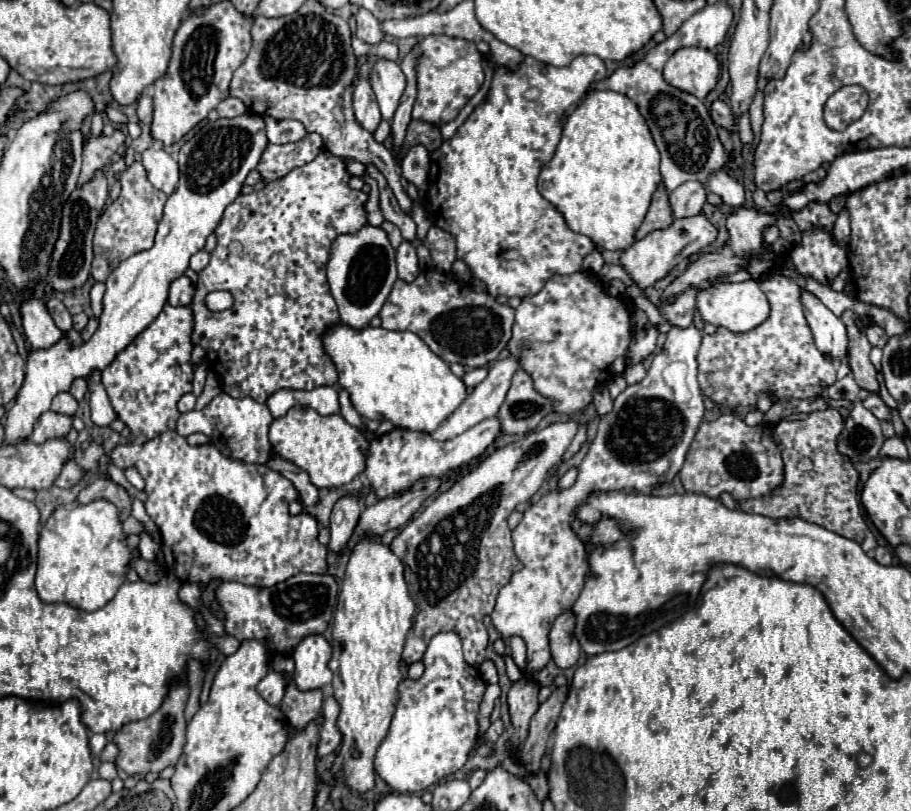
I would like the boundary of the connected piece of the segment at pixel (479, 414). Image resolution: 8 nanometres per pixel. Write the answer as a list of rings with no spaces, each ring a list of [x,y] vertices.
[[[509,355],[509,357],[505,357],[505,359],[495,361],[495,363],[489,367],[489,375],[485,377],[485,381],[481,381],[481,383],[473,389],[473,393],[459,405],[459,409],[457,409],[451,417],[447,417],[447,421],[443,421],[443,425],[439,425],[439,429],[437,429],[431,437],[435,437],[437,441],[449,441],[451,437],[457,437],[459,433],[465,433],[467,429],[475,427],[477,423],[493,417],[493,415],[501,409],[501,405],[503,405],[503,401],[505,401],[505,395],[507,395],[507,389],[511,387],[511,377],[513,377],[519,369],[521,369],[521,365],[519,365],[519,359],[517,359],[517,357],[511,357],[511,355]]]

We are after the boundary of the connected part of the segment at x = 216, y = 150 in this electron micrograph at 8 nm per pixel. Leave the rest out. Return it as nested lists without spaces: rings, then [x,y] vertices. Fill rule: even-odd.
[[[245,113],[233,119],[217,119],[207,123],[201,131],[189,141],[189,153],[179,153],[179,187],[167,199],[159,229],[155,235],[155,245],[147,251],[135,253],[129,259],[121,261],[117,269],[111,271],[105,285],[103,313],[99,317],[99,329],[95,335],[81,347],[71,347],[69,339],[63,337],[49,349],[31,351],[27,357],[25,381],[19,389],[15,405],[7,413],[5,421],[5,445],[17,445],[33,433],[35,421],[49,411],[51,401],[57,393],[69,391],[71,383],[77,377],[89,379],[93,371],[103,371],[111,361],[139,335],[155,317],[161,313],[167,303],[167,293],[171,281],[179,279],[189,267],[193,253],[205,247],[205,239],[221,221],[221,215],[229,203],[241,193],[243,179],[259,163],[261,151],[267,145],[265,121],[259,115]],[[209,153],[209,163],[197,163],[203,155]]]

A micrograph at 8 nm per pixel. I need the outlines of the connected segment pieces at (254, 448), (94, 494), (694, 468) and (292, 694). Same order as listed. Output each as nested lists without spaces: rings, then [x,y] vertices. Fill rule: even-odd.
[[[227,393],[217,395],[203,411],[189,411],[177,419],[177,433],[187,437],[191,433],[205,433],[205,435],[221,435],[221,445],[225,445],[227,455],[233,459],[241,459],[245,463],[267,463],[271,457],[271,443],[267,439],[269,427],[273,417],[269,409],[251,397],[233,399]]]
[[[95,479],[77,495],[77,505],[87,505],[91,501],[105,499],[111,501],[119,511],[119,521],[125,521],[131,513],[131,497],[125,493],[123,487],[115,485],[111,479]]]
[[[727,411],[715,421],[701,421],[679,471],[679,479],[685,491],[703,493],[713,499],[721,499],[723,493],[731,493],[737,503],[753,497],[769,497],[783,485],[781,449],[771,441],[771,427],[767,423],[749,427],[737,413]],[[711,473],[721,477],[721,483],[715,487],[707,483]]]
[[[293,679],[285,691],[285,697],[281,701],[281,711],[285,713],[287,721],[297,729],[303,731],[313,719],[321,715],[323,705],[323,693],[321,689],[313,691],[297,691]]]

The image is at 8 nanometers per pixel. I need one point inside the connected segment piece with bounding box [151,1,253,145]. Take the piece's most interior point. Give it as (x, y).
(211, 43)

